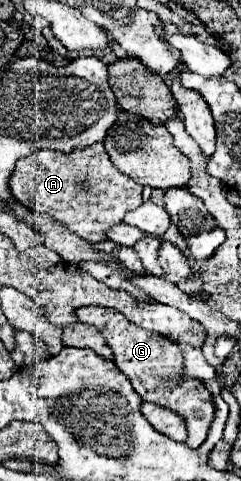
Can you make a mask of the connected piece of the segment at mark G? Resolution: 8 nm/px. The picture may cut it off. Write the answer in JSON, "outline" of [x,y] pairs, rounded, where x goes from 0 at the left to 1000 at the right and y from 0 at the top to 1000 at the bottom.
{"outline":[[[328,638],[311,647],[320,667],[386,676],[394,684],[411,684],[411,692],[427,696],[427,705],[444,709],[444,717],[469,730],[469,751],[494,763],[502,775],[527,780],[527,788],[544,792],[552,809],[568,813],[568,821],[593,834],[618,838],[651,838],[734,863],[759,867],[768,884],[776,884],[776,925],[793,933],[834,929],[834,921],[859,909],[867,896],[867,879],[884,871],[892,859],[892,842],[876,830],[876,817],[851,809],[851,800],[817,788],[776,788],[768,796],[734,800],[734,784],[759,771],[759,738],[751,726],[734,717],[718,717],[710,709],[693,709],[676,696],[635,692],[635,688],[602,688],[585,680],[568,680],[560,672],[535,672],[519,663],[519,655],[502,655],[494,647],[444,642],[444,638]]]}

